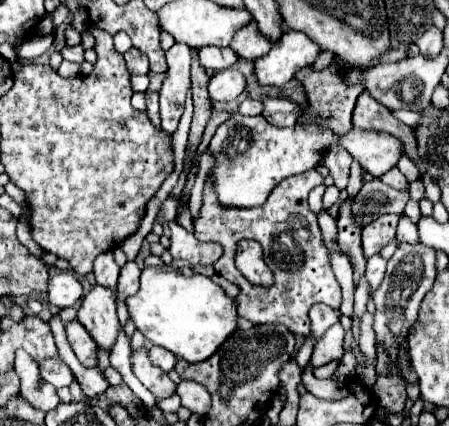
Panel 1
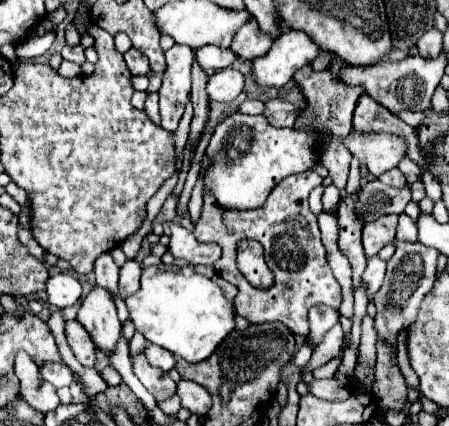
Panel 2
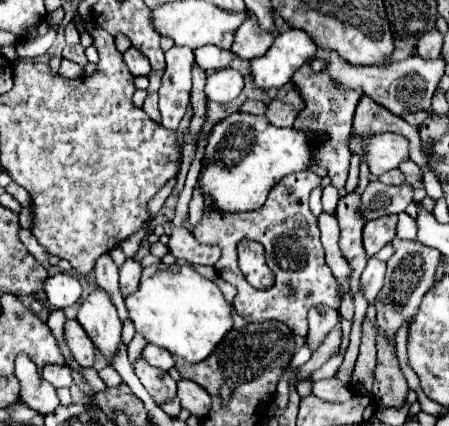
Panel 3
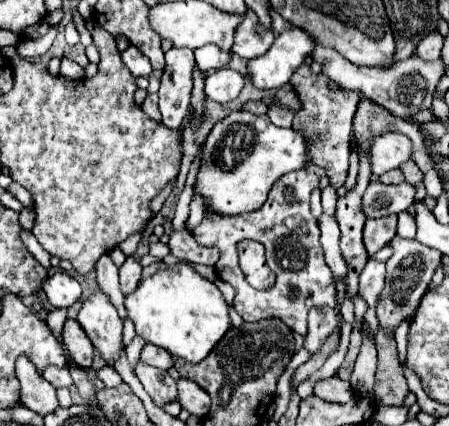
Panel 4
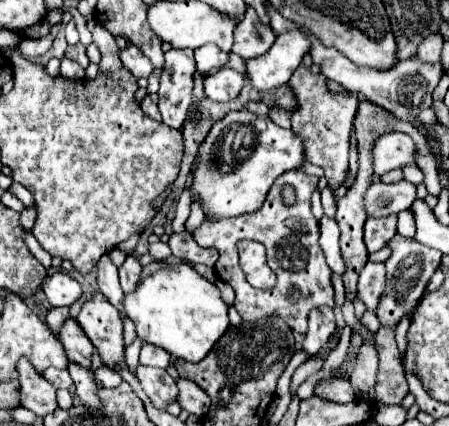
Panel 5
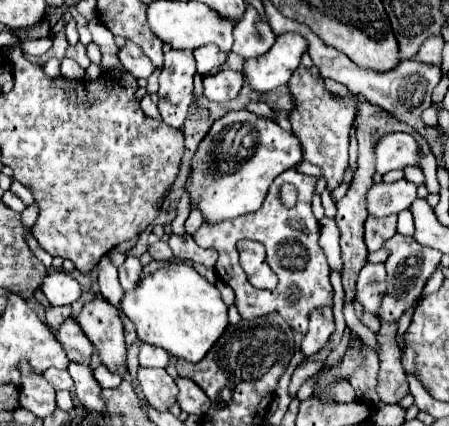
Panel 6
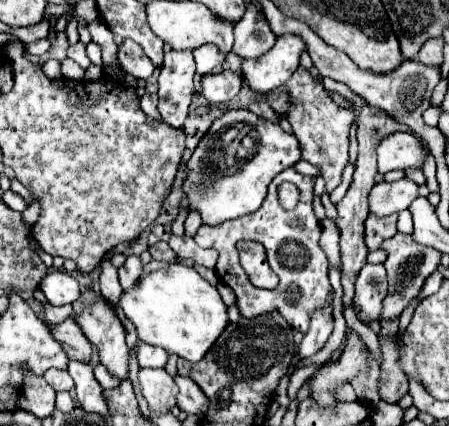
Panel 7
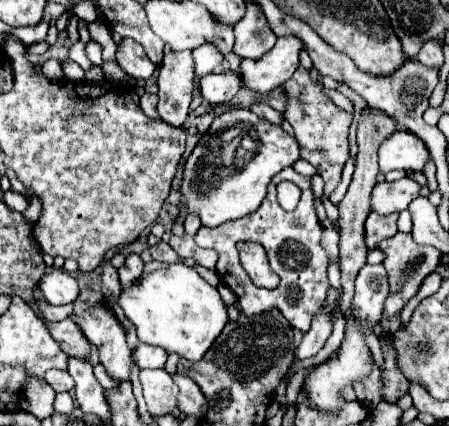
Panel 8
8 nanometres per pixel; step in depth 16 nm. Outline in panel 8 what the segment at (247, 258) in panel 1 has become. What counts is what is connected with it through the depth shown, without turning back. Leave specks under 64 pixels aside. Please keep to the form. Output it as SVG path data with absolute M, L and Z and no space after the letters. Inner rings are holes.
M240 242L238 244L238 252L240 252L240 264L242 264L242 268L244 268L256 286L270 290L276 288L276 284L280 280L272 272L262 244Z

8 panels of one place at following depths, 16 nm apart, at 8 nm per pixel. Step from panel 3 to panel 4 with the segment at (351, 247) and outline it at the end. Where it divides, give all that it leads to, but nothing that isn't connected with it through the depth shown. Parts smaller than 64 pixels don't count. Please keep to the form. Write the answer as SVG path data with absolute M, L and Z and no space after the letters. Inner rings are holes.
M360 160L358 184L352 192L338 200L336 220L340 224L340 250L350 266L348 274L348 294L354 296L358 292L358 278L366 266L368 254L362 242L362 228L366 222L364 212L360 212L360 196L364 194L366 184L370 184L372 170L368 170L368 160Z

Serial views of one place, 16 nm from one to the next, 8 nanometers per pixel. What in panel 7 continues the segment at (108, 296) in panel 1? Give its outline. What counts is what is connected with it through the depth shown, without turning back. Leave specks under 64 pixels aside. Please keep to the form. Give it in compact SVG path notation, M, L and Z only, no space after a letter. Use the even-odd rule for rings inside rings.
M98 298L82 310L76 322L86 338L98 348L100 362L108 368L108 372L124 380L128 376L128 346L122 322L116 312L112 312L112 304Z

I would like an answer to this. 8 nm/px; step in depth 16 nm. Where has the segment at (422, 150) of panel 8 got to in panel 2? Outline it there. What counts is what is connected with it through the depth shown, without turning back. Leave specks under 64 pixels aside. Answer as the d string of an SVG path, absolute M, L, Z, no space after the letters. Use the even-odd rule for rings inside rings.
M352 130L342 140L342 144L376 178L396 168L398 162L406 156L406 142L400 140L400 136L392 136L386 132L376 134L376 132Z

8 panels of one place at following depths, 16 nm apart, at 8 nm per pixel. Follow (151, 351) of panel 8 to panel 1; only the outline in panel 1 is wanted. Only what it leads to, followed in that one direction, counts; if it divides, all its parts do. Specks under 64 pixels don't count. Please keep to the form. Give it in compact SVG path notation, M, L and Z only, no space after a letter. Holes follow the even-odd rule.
M152 346L150 348L150 360L156 366L160 366L164 372L174 370L174 366L176 366L176 356L172 352L168 352L166 348L160 348L160 346Z

